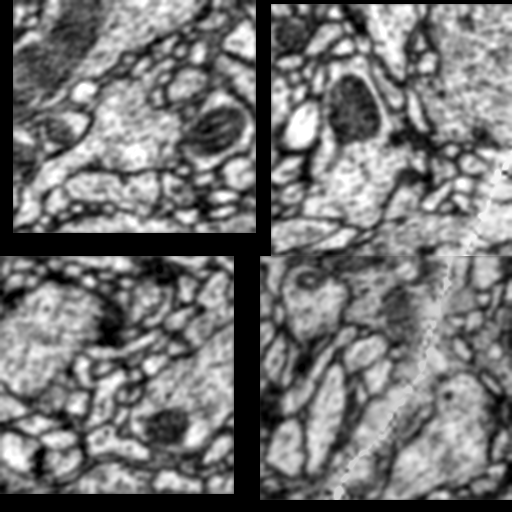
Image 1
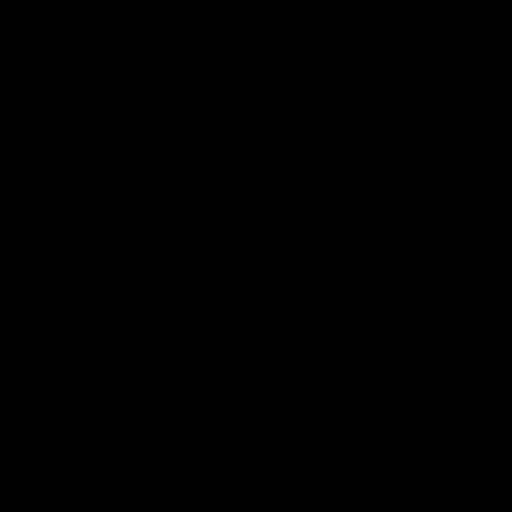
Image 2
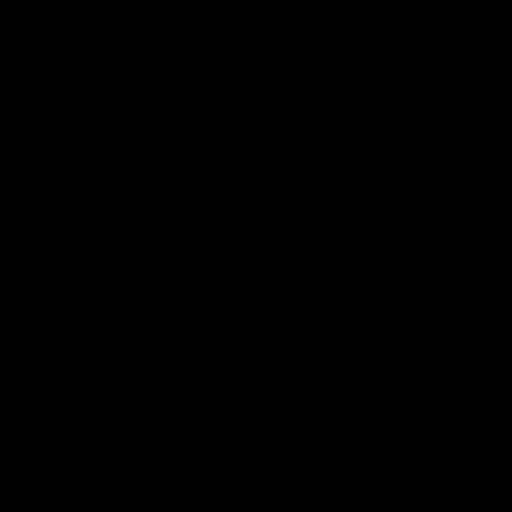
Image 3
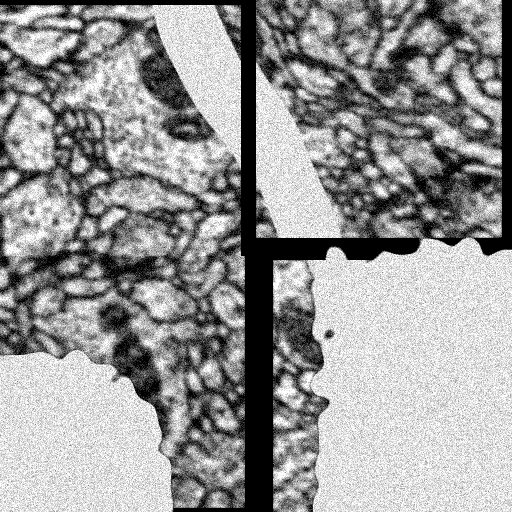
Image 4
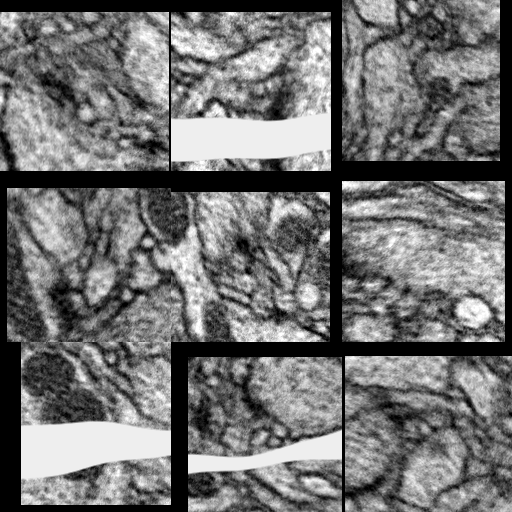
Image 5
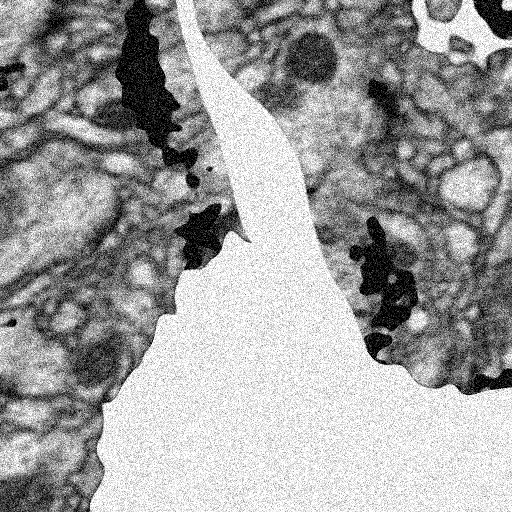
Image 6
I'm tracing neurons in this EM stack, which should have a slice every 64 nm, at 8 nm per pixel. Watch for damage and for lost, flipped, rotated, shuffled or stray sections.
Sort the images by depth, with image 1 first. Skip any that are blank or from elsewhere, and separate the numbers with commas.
1, 6, 5, 4

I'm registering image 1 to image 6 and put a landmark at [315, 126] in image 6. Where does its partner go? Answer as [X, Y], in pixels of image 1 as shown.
[372, 188]

